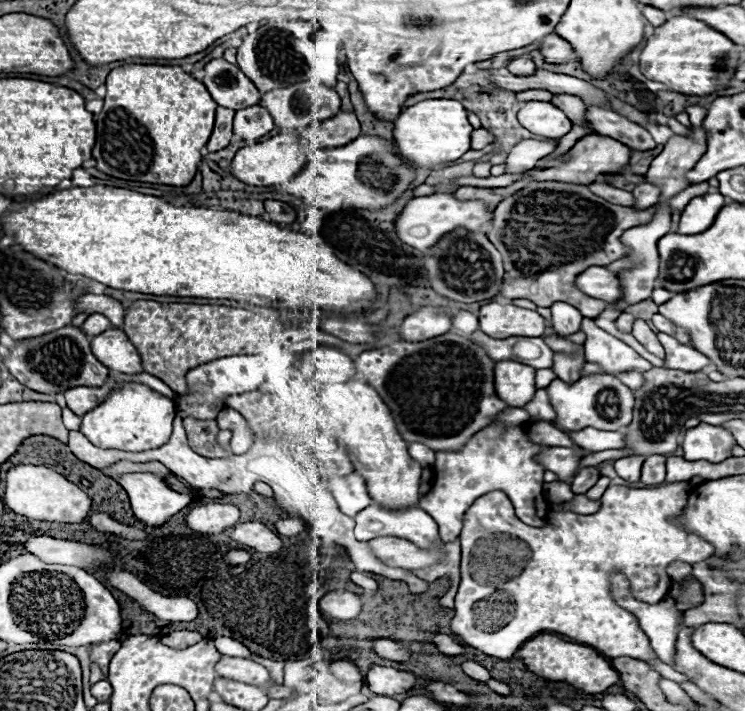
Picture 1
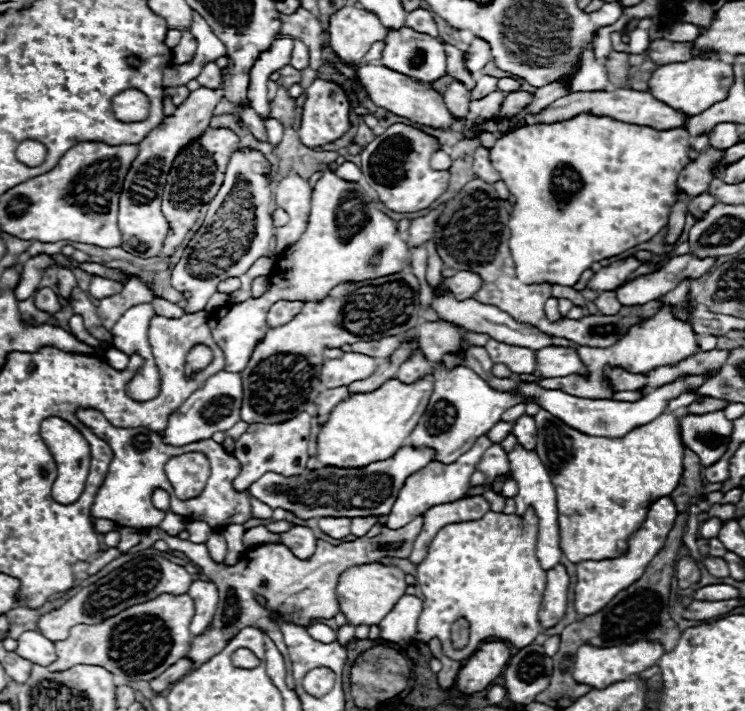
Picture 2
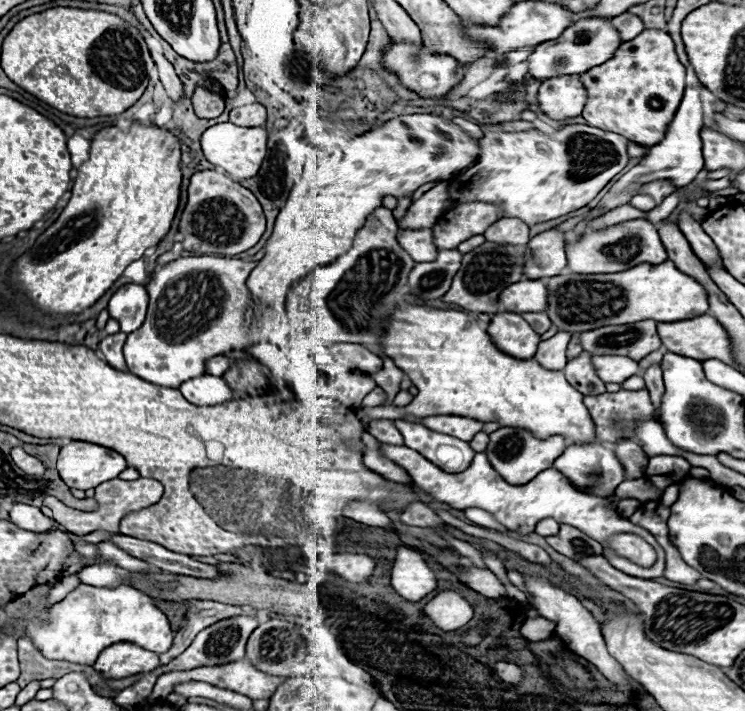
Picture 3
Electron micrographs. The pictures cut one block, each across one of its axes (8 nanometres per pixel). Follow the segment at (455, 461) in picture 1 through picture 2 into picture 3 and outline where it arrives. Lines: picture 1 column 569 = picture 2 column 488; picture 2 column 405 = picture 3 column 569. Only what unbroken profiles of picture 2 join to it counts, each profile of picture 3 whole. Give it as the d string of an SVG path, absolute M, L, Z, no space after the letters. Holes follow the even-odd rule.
M380 444L380 446L384 450L384 454L388 454L388 458L392 458L402 468L406 468L406 472L412 476L414 484L418 484L424 492L432 494L438 502L444 502L456 510L482 508L482 510L490 512L508 530L524 534L524 536L532 534L536 524L544 518L554 518L558 524L570 524L570 526L578 528L580 532L592 536L600 544L606 544L608 538L616 536L616 534L636 534L636 536L644 538L658 554L658 560L650 568L638 566L638 564L630 562L628 558L616 556L610 550L606 552L606 560L612 566L616 566L618 570L624 570L626 574L636 574L636 578L658 578L664 574L664 550L658 546L658 542L652 538L652 534L648 534L644 528L632 524L630 520L620 520L616 512L604 508L604 498L592 498L592 494L584 494L584 492L572 488L572 484L568 480L564 480L564 476L560 472L556 472L552 468L540 472L528 484L512 486L504 478L500 478L500 474L496 474L496 470L492 470L492 466L488 464L488 460L482 452L474 456L472 466L468 470L464 470L460 474L448 474L406 446L388 446L388 444Z

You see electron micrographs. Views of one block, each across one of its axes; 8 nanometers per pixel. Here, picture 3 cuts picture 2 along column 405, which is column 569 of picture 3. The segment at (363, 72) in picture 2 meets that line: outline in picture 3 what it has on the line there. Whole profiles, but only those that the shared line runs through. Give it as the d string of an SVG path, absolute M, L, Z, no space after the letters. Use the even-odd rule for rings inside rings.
M578 74L548 78L542 82L538 90L540 108L552 120L580 116L586 100L588 100L588 94Z

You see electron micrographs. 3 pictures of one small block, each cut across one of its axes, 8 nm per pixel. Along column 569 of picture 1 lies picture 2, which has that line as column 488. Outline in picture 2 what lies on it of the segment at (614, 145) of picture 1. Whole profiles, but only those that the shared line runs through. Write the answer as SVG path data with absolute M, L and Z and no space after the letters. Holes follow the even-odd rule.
M482 146L474 152L474 174L478 176L478 178L484 178L486 182L490 182L490 184L494 184L494 182L498 182L500 180L500 174L494 170L494 166L490 164L490 160L488 160L488 150L484 150Z

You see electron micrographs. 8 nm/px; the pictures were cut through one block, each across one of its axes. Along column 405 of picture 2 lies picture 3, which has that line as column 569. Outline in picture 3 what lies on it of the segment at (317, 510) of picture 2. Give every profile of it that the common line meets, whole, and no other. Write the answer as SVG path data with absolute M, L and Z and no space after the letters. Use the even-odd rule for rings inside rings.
M592 444L592 446L568 446L564 450L562 456L558 456L554 460L554 468L570 480L572 486L576 486L582 492L600 496L600 498L608 498L614 494L616 486L620 482L626 480L626 474L618 462L618 458L614 456L612 450L606 450L602 444Z

